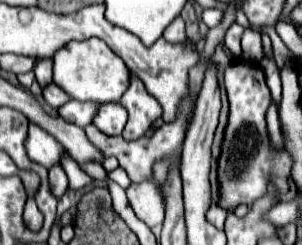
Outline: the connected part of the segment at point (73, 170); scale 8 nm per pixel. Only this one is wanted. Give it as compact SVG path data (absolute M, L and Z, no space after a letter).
M64 151L62 153L62 167L64 167L64 171L66 171L66 175L68 175L68 181L70 181L70 189L82 189L86 183L90 183L92 179L78 167L78 163Z

